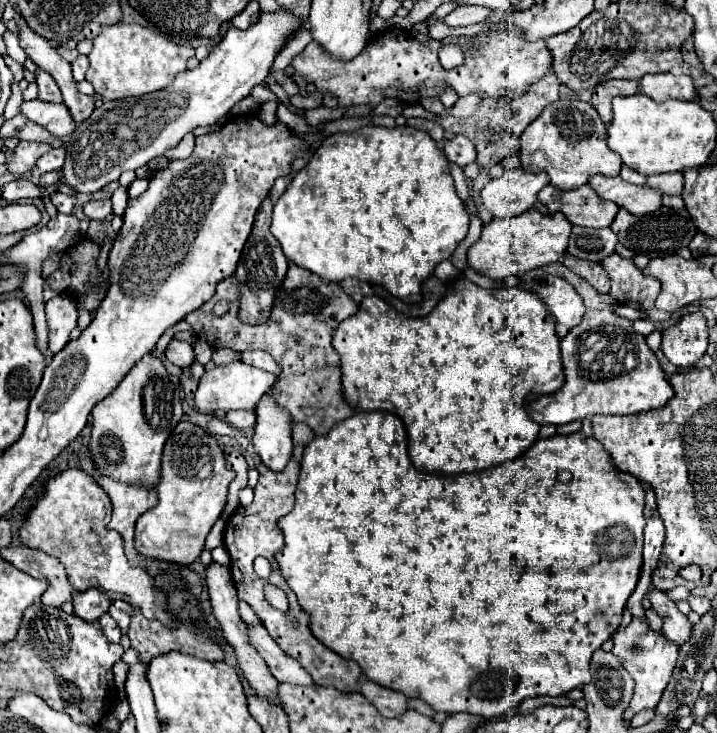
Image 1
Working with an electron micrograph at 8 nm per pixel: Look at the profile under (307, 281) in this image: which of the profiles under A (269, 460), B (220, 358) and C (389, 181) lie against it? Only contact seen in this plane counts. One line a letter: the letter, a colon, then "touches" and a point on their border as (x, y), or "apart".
A: touches (282, 406)
B: touches (229, 348)
C: touches (313, 272)

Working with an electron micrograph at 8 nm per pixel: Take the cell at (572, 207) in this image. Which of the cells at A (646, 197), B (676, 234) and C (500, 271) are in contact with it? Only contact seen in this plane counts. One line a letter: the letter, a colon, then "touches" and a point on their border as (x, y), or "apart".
A: touches (602, 196)
B: touches (614, 218)
C: touches (563, 215)

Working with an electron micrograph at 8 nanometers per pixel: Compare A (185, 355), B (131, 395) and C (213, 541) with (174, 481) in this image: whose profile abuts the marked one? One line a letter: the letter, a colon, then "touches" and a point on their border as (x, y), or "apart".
A: apart
B: touches (162, 452)
C: touches (209, 531)

